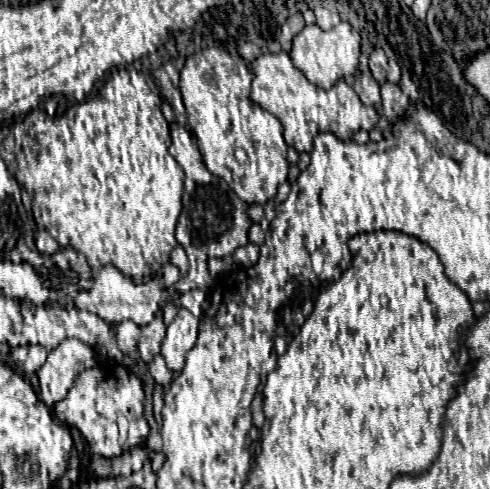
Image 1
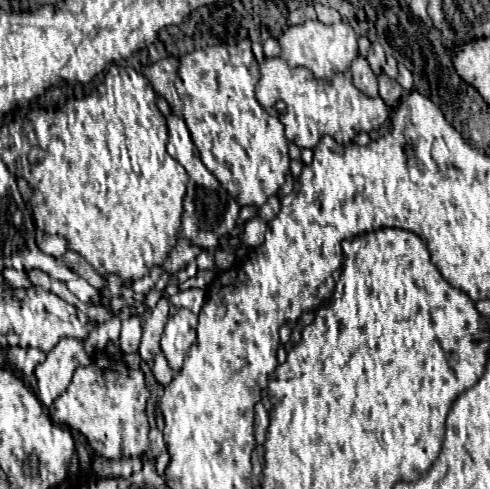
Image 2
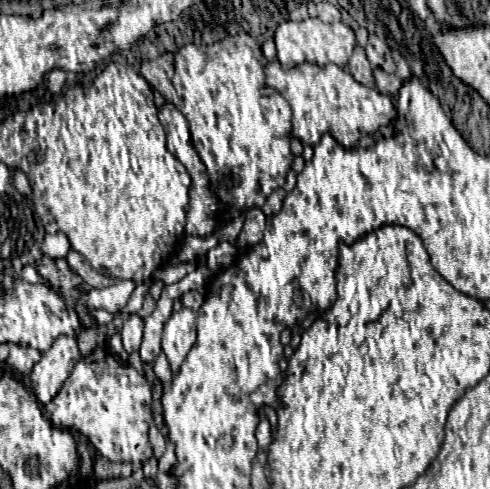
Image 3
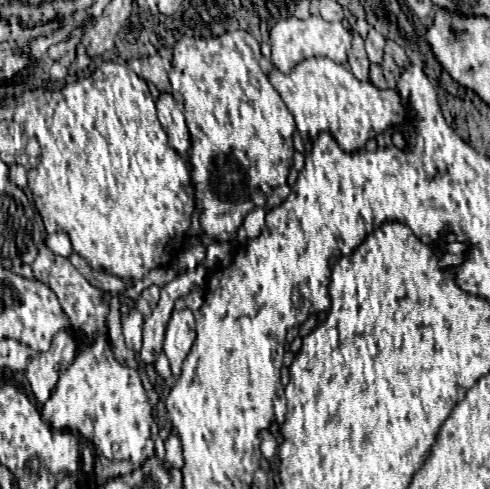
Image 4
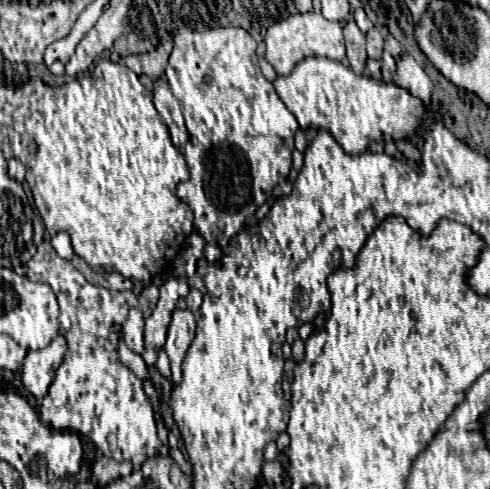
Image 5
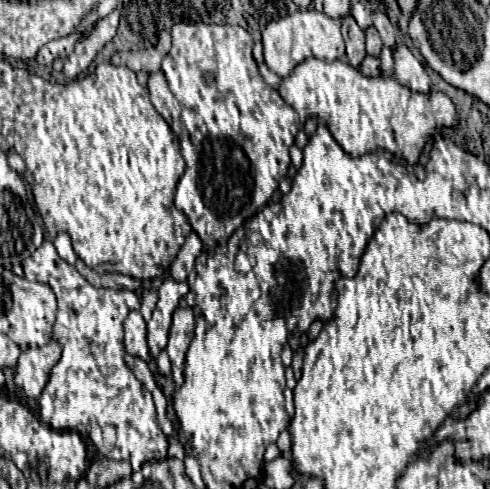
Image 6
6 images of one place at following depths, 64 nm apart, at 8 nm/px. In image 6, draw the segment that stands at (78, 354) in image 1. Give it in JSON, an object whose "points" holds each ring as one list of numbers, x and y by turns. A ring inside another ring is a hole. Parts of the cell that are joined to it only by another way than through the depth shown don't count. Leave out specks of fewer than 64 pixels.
{"points":[[52,340,42,348,24,350,18,358,14,382,24,390,28,398,38,398,48,384,50,370,60,360,60,342]]}

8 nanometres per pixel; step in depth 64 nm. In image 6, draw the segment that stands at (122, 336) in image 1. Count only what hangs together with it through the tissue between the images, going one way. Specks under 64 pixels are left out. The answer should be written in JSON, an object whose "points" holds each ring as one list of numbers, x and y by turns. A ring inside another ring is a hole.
{"points":[[130,312,124,320,124,346,126,352,132,356,138,356,142,360,150,360,148,346,146,346,146,322,140,312]]}

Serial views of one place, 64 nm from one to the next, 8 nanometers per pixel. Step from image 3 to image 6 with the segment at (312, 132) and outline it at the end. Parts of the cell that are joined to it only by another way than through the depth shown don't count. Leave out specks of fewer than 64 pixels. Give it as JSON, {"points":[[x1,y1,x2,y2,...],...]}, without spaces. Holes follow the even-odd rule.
{"points":[[304,60,280,82,278,92,282,100,296,110,302,124,308,118,322,120,328,130,334,132,334,140,350,156,384,148,404,158,408,164,414,164,436,128,456,124,456,108,446,94,416,94,390,76,366,78,340,60]]}

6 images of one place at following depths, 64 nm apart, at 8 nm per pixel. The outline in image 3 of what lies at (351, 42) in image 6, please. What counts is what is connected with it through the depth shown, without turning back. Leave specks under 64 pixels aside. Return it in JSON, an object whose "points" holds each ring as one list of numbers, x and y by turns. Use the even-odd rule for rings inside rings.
{"points":[[356,46,354,54,350,56,348,70,350,70,350,74,354,76,354,80,356,80,356,82,360,82,360,84,364,84,366,88,374,88,374,86,376,86,376,84,374,84,372,66,370,66,370,62,368,62,366,54,364,54,364,48]]}

